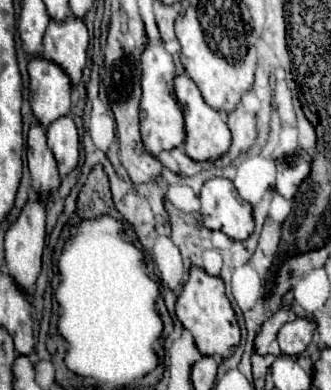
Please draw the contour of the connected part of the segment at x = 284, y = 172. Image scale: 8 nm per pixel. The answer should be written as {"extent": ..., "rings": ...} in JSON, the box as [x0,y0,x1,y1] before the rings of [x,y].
{"extent":[275,149,311,199],"rings":[[[297,149],[291,155],[285,155],[277,161],[277,185],[275,189],[291,199],[299,189],[299,183],[311,173],[311,155],[305,149]]]}

